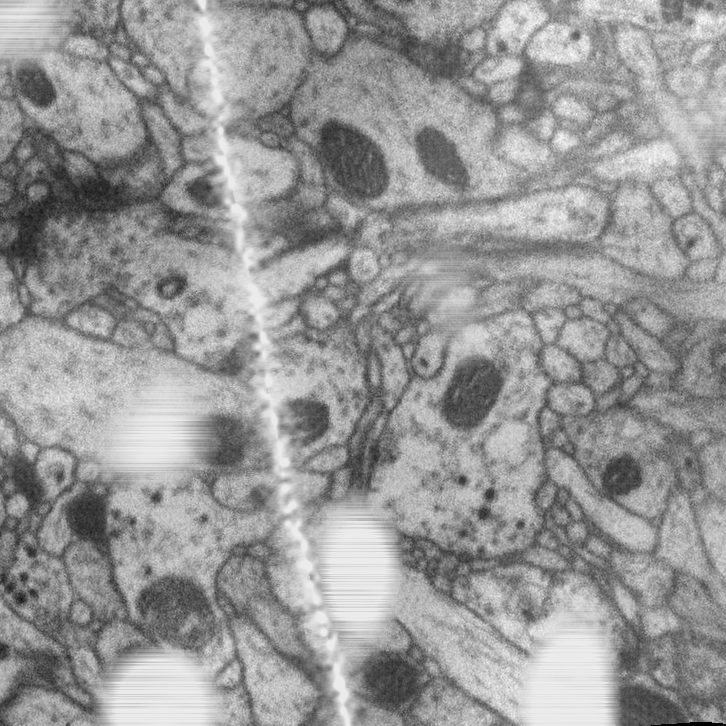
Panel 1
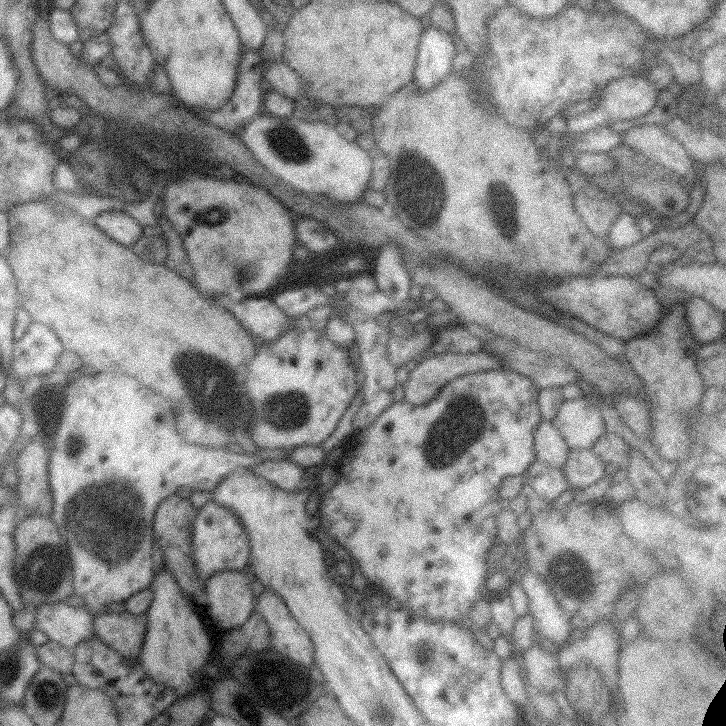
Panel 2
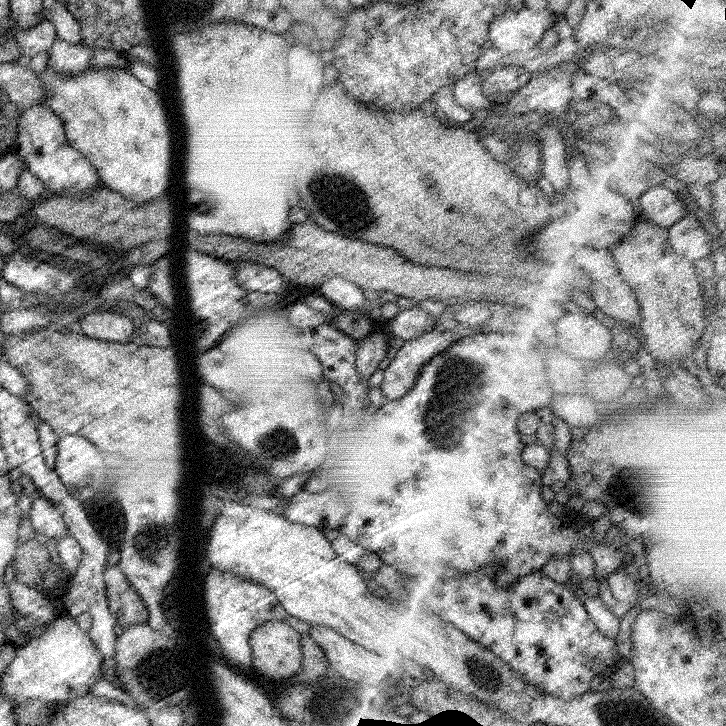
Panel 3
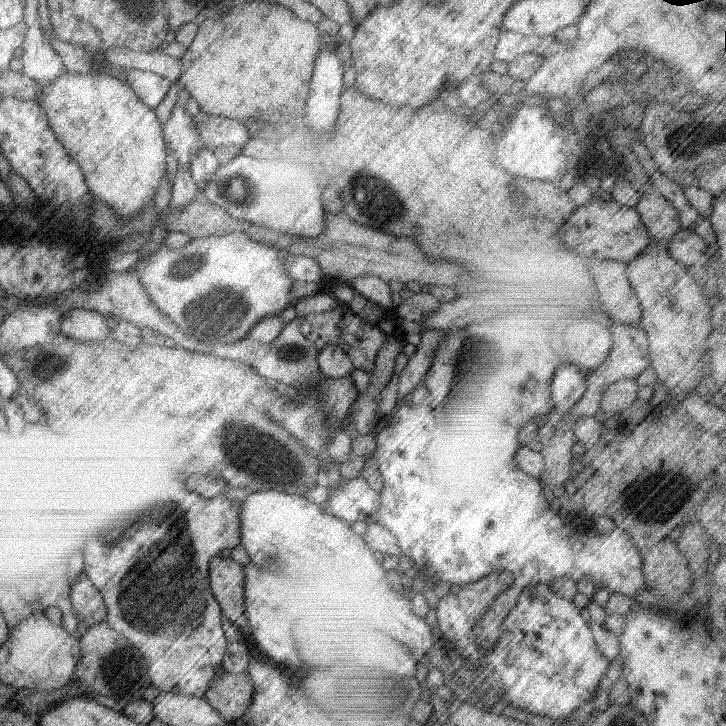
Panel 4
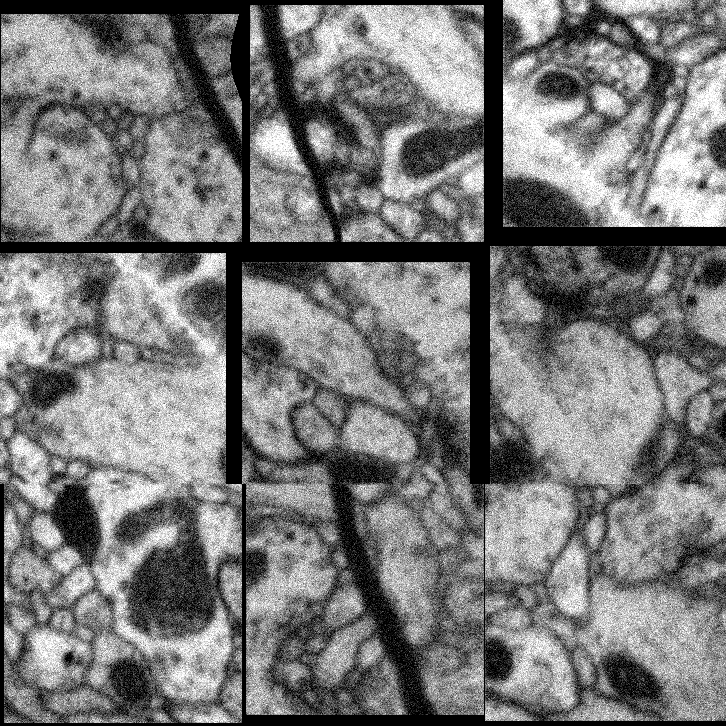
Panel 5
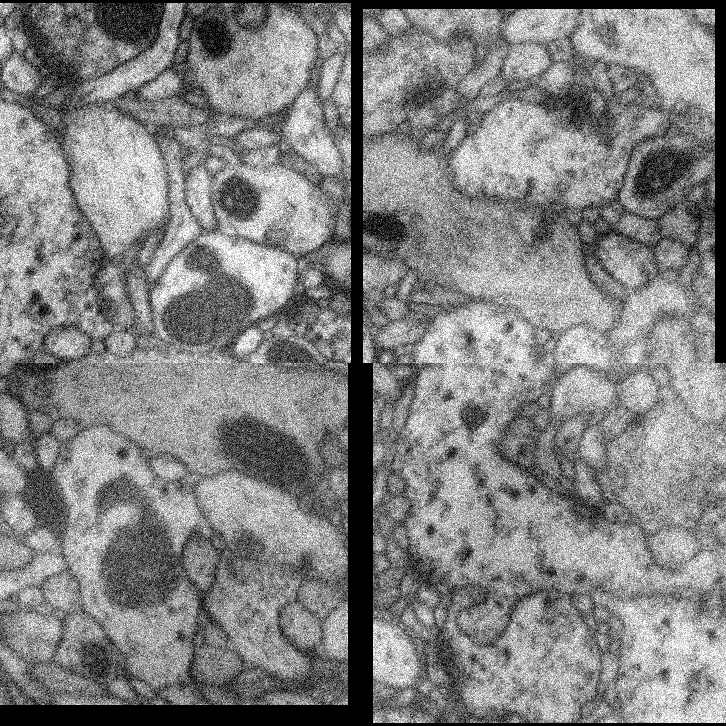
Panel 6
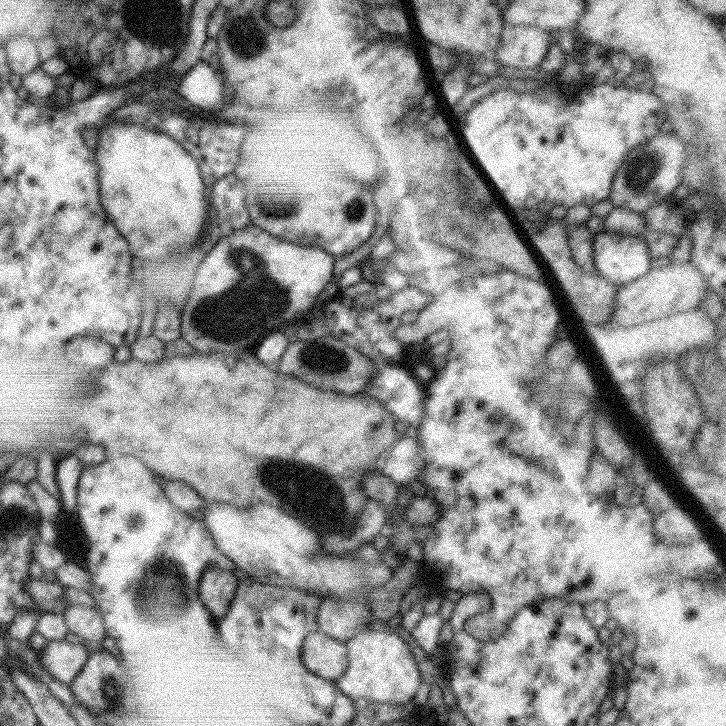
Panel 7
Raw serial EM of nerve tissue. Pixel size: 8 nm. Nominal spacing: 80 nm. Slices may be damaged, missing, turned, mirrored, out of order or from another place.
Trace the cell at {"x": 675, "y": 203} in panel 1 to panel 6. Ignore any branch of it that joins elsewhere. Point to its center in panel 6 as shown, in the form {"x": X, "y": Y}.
{"x": 647, "y": 232}

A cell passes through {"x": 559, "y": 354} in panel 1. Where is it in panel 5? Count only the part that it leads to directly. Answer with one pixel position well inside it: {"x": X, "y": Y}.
{"x": 349, "y": 602}

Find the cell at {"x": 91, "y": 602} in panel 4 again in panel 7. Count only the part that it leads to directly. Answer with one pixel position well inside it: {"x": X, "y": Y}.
{"x": 87, "y": 622}

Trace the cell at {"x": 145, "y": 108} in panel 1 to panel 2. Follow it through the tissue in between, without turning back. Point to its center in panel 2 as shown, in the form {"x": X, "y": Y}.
{"x": 245, "y": 105}

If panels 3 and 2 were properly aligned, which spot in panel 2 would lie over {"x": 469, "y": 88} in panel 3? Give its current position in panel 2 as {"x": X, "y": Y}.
{"x": 574, "y": 132}

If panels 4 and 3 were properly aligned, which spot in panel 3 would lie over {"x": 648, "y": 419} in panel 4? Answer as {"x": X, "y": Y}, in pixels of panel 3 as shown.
{"x": 647, "y": 409}

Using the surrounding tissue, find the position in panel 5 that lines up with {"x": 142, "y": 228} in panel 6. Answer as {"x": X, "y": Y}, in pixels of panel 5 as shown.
{"x": 643, "y": 461}

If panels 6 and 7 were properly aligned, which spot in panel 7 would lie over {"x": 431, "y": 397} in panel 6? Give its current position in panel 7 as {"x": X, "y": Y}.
{"x": 447, "y": 399}

